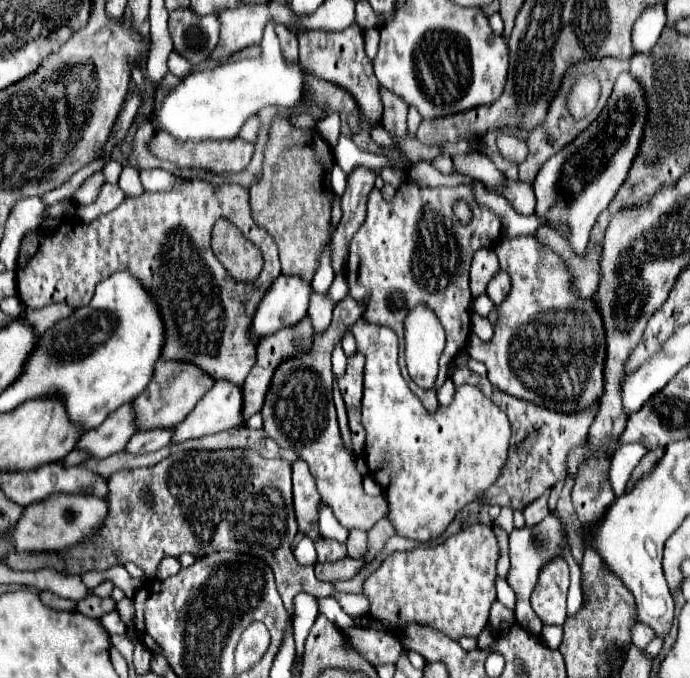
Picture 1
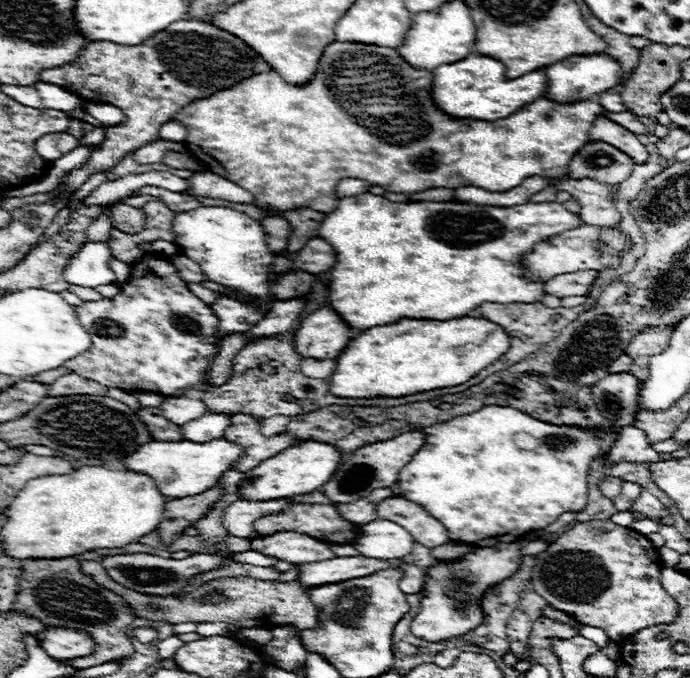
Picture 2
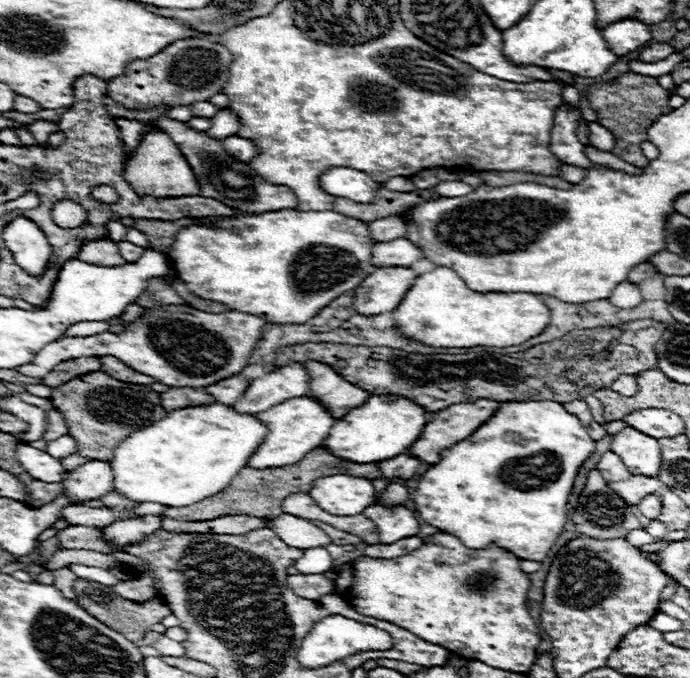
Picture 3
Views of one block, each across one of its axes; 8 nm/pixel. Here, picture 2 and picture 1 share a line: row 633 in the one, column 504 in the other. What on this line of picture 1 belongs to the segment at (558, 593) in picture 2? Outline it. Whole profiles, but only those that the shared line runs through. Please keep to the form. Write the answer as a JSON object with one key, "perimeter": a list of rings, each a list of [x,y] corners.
{"perimeter":[[[494,602],[490,608],[490,624],[500,632],[500,634],[508,634],[512,630],[512,626],[516,626],[516,616],[514,610],[506,608],[502,602]]]}

